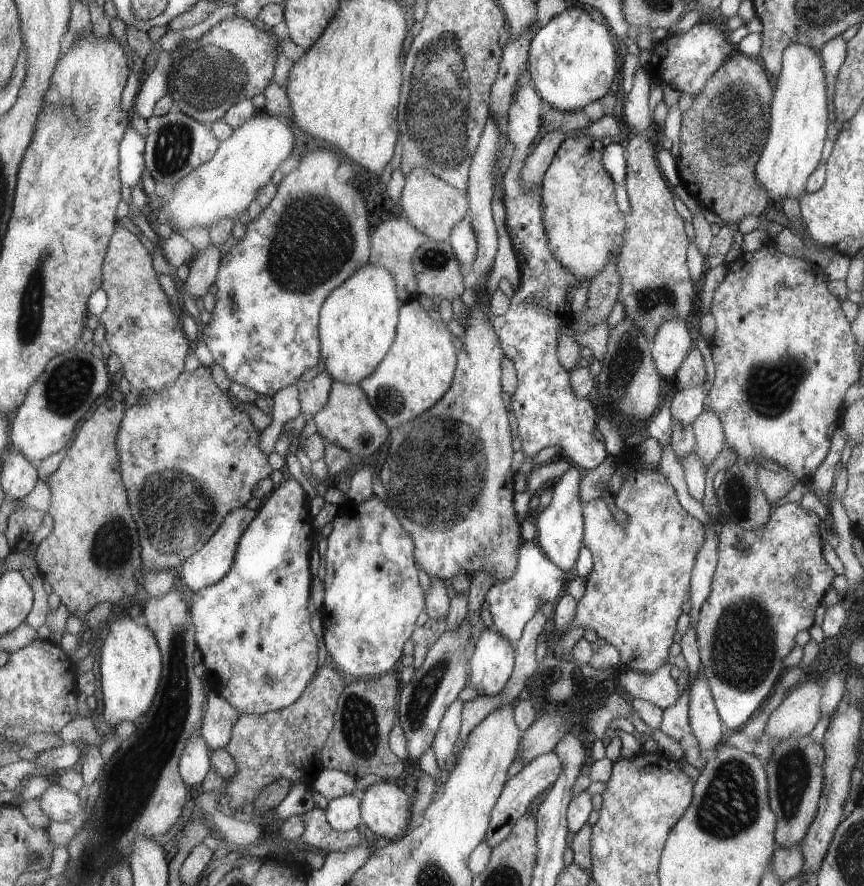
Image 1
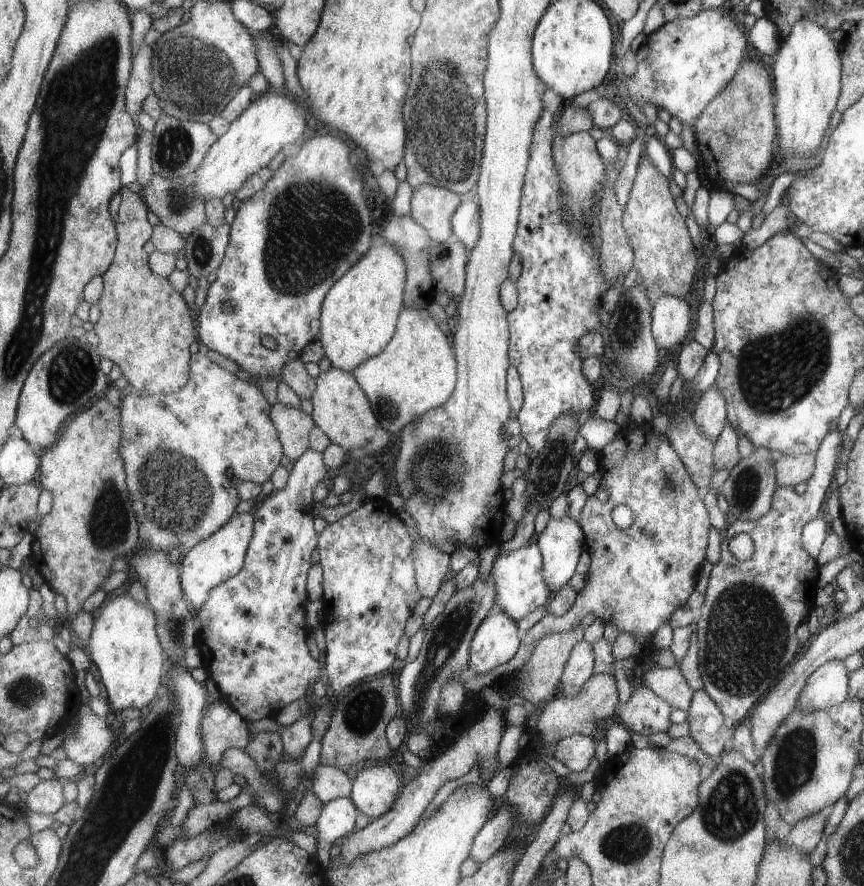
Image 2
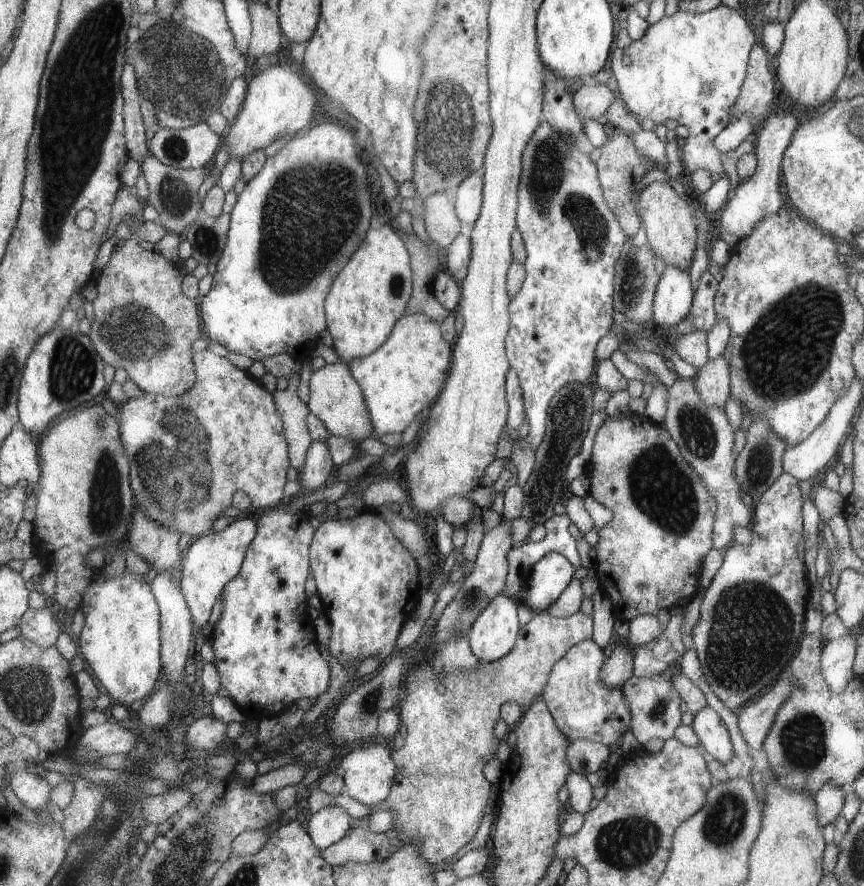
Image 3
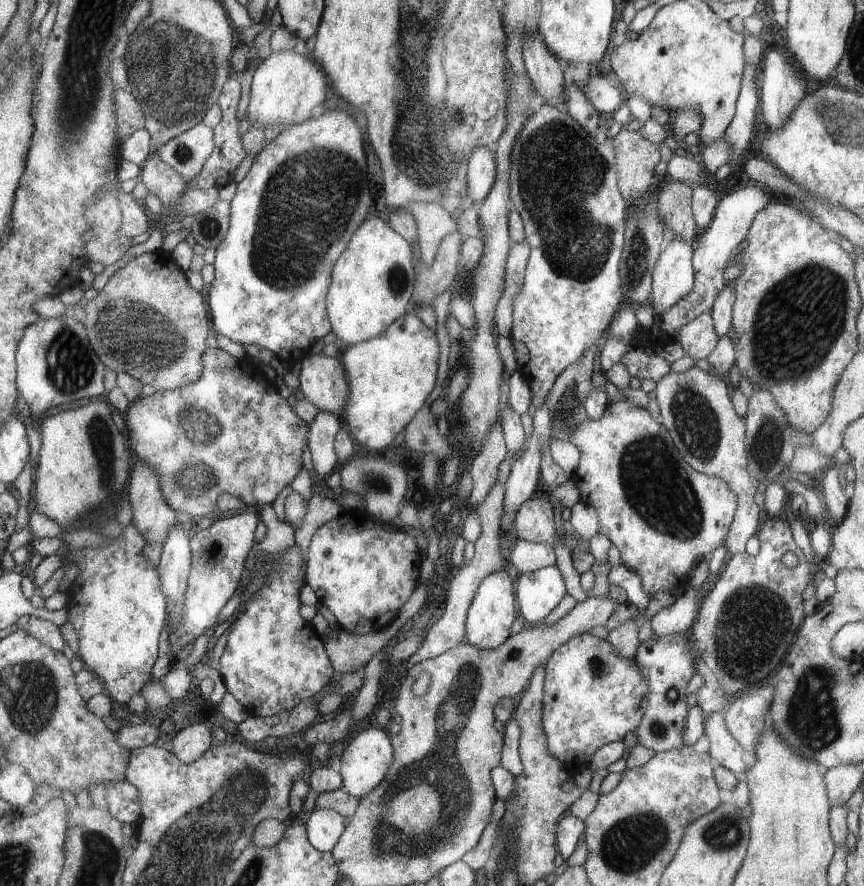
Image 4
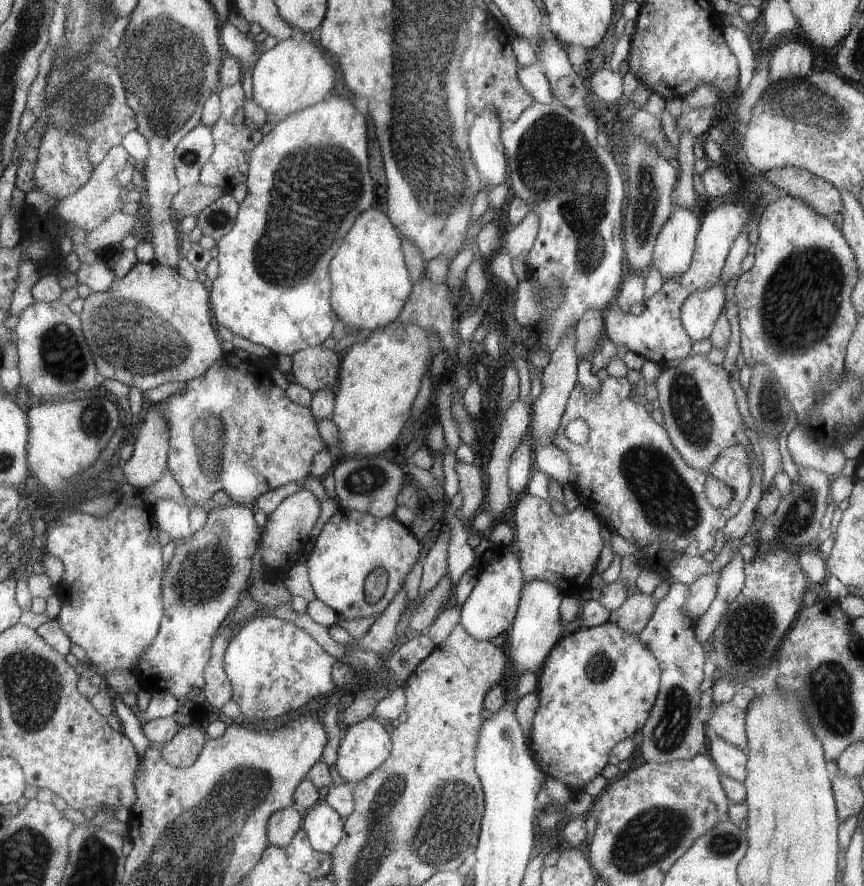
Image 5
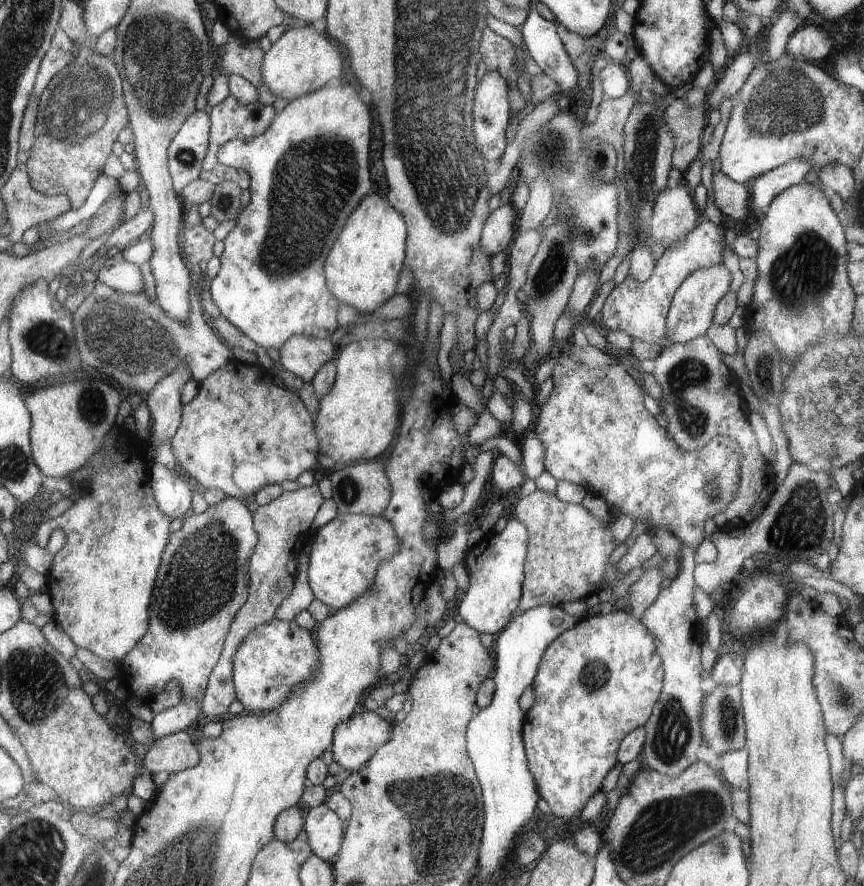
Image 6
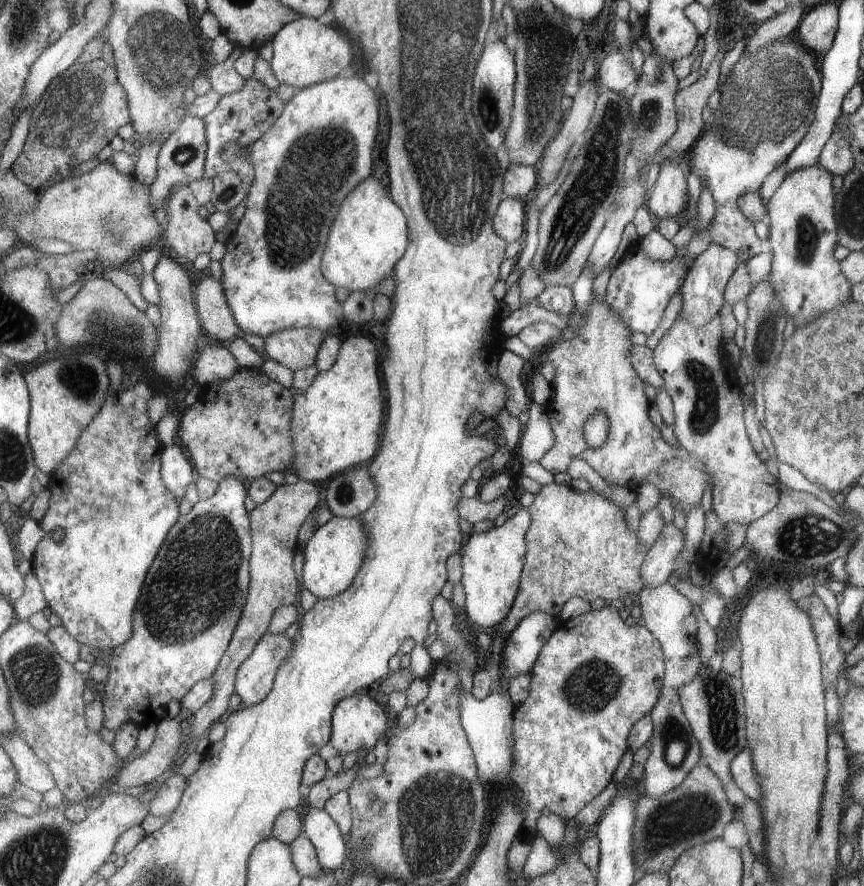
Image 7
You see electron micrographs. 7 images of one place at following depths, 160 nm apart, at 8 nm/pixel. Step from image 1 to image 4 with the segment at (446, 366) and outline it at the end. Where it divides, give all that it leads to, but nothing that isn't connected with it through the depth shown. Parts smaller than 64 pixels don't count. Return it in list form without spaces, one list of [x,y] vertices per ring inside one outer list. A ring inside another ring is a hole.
[[[411,312],[377,338],[347,348],[342,360],[350,381],[350,398],[342,420],[355,441],[379,451],[407,428],[437,386],[439,356],[437,334]]]

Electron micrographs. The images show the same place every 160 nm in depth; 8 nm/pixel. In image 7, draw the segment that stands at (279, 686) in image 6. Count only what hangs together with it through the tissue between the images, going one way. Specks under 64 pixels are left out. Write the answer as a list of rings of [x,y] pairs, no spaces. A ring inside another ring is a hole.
[[[267,633],[254,653],[239,667],[236,692],[245,706],[263,702],[274,689],[274,682],[283,663],[294,651],[296,642],[285,633]]]

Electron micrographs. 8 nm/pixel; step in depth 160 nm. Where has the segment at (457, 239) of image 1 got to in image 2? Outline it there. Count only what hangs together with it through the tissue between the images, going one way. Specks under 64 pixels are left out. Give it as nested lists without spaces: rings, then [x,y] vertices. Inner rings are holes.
[[[478,199],[475,200],[463,202],[452,219],[455,237],[463,240],[469,251],[473,250],[475,242],[479,242],[482,230],[481,206]]]

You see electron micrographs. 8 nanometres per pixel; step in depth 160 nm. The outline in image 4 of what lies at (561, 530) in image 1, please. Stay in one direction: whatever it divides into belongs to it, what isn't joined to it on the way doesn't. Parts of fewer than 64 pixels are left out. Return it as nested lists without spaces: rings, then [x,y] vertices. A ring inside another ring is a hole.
[[[557,564],[540,568],[532,573],[519,575],[519,582],[516,590],[518,607],[520,608],[521,615],[530,622],[530,626],[543,622],[545,616],[547,616],[549,612],[553,612],[553,610],[561,604],[561,600],[565,598],[565,594],[567,593],[568,588],[565,584],[565,578],[563,578],[561,569]]]

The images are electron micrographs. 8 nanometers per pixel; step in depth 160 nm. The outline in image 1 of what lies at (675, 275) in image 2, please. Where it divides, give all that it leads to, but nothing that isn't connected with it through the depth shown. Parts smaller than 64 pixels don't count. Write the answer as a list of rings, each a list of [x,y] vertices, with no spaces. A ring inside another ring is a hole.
[[[653,130],[643,133],[634,133],[628,137],[627,148],[625,150],[626,160],[626,178],[627,196],[631,212],[627,215],[625,233],[622,235],[623,243],[619,248],[617,272],[619,272],[619,294],[617,301],[623,302],[624,316],[629,316],[635,326],[639,326],[639,330],[643,330],[643,334],[647,336],[647,340],[652,342],[655,332],[659,327],[659,322],[675,316],[675,318],[685,318],[691,310],[691,298],[693,298],[693,284],[689,280],[689,272],[685,266],[685,246],[687,246],[687,238],[683,232],[683,222],[679,218],[679,214],[673,208],[673,198],[671,192],[661,176],[661,172],[657,170],[657,160],[653,158],[655,150],[653,146],[647,142],[647,134],[655,136]]]

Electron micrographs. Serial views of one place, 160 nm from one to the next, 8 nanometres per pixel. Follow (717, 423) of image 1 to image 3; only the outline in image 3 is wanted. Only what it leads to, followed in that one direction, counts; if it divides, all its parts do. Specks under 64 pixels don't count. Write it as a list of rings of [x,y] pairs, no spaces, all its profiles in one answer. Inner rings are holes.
[[[722,354],[697,369],[694,386],[708,407],[724,408],[725,401],[730,396],[729,371]]]

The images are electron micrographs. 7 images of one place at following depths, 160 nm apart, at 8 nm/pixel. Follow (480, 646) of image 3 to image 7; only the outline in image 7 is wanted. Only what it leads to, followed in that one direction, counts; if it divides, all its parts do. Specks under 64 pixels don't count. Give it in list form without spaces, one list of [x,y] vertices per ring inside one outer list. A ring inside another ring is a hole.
[[[518,507],[501,526],[494,526],[484,533],[471,534],[467,544],[463,546],[462,583],[467,593],[465,610],[477,625],[484,628],[495,626],[510,614],[526,568],[528,553],[526,538],[532,520],[528,508]]]

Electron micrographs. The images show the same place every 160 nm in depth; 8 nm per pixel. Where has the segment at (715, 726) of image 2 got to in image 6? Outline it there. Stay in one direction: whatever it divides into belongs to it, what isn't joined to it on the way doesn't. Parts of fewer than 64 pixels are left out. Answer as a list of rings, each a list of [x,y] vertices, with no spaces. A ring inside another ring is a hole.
[[[745,748],[721,753],[717,756],[721,763],[720,773],[733,789],[749,790],[749,752]]]

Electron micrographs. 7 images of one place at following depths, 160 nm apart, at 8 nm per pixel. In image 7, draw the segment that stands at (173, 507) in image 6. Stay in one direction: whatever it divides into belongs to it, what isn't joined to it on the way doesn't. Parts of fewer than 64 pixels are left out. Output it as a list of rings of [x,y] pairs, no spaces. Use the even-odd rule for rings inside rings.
[[[176,442],[162,451],[162,479],[167,490],[179,500],[186,498],[189,485],[195,482],[197,470],[183,446]]]

